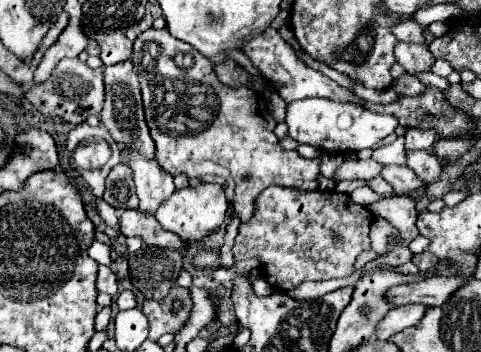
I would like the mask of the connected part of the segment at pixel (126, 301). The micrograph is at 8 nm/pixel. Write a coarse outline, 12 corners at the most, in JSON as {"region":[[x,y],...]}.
{"region":[[122,289],[116,303],[120,309],[136,307],[132,291]]}

